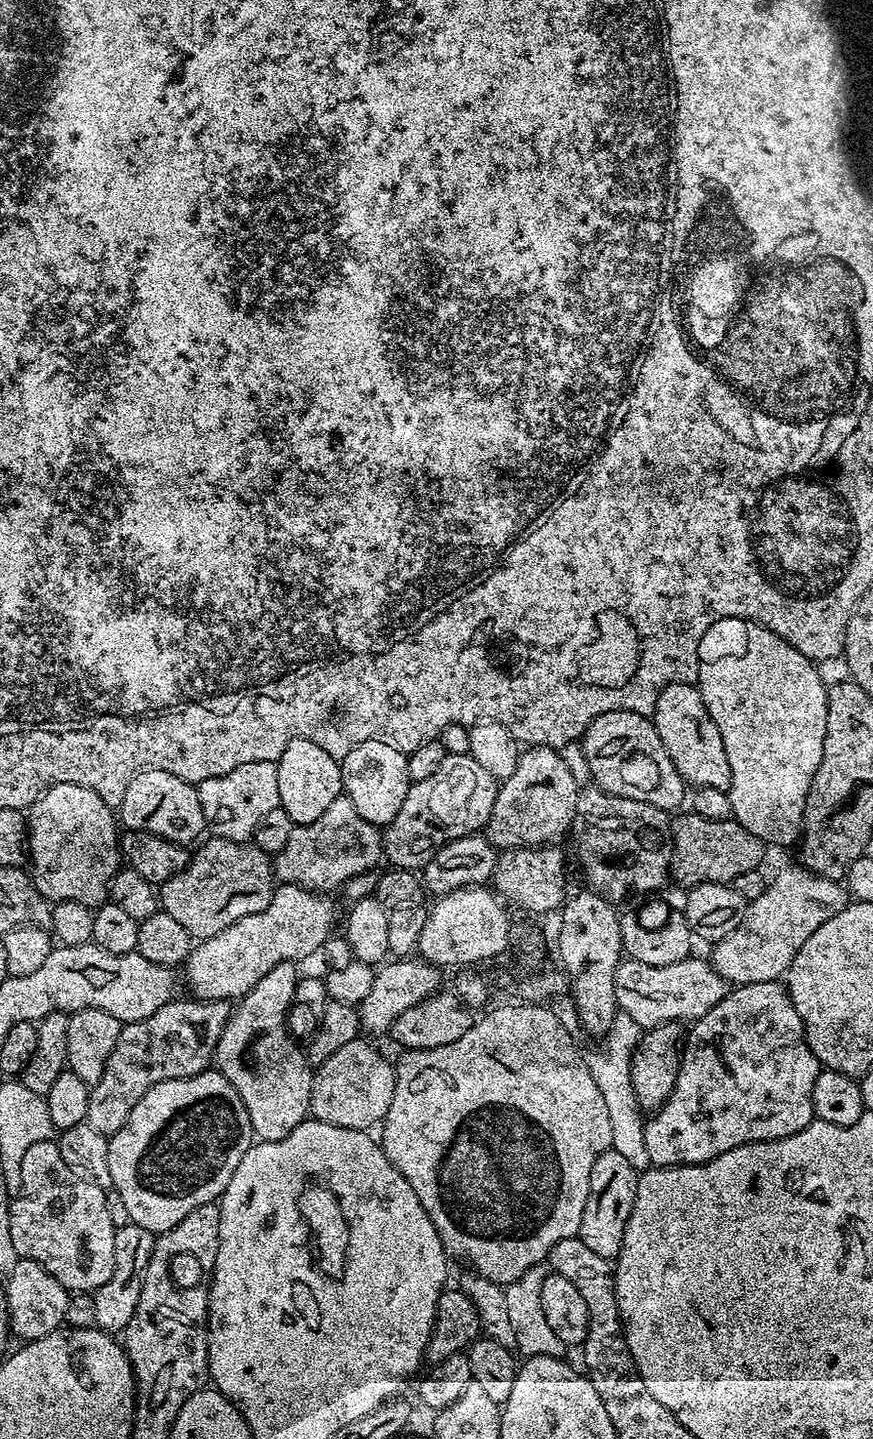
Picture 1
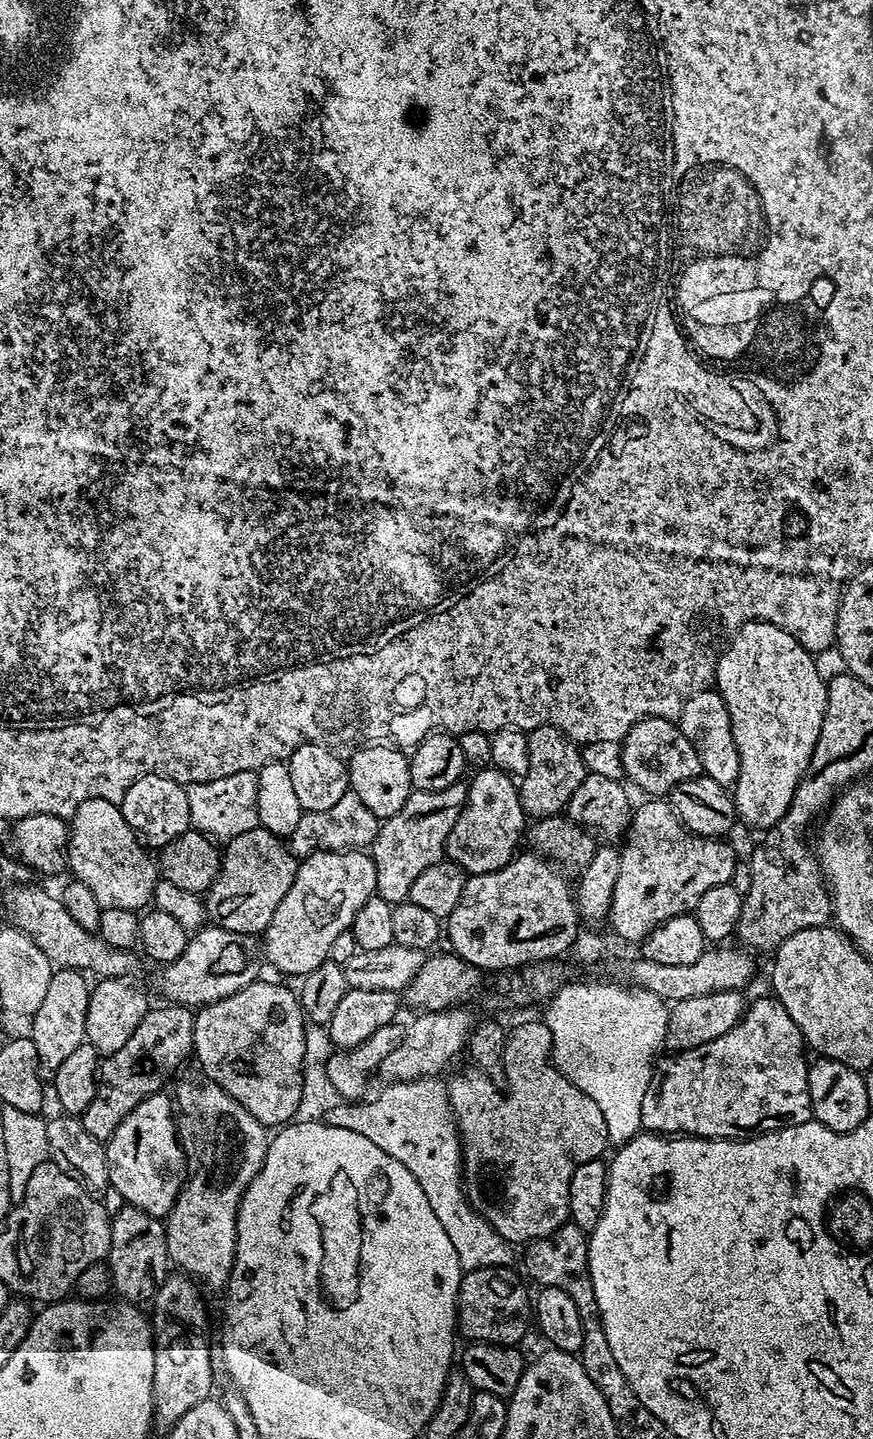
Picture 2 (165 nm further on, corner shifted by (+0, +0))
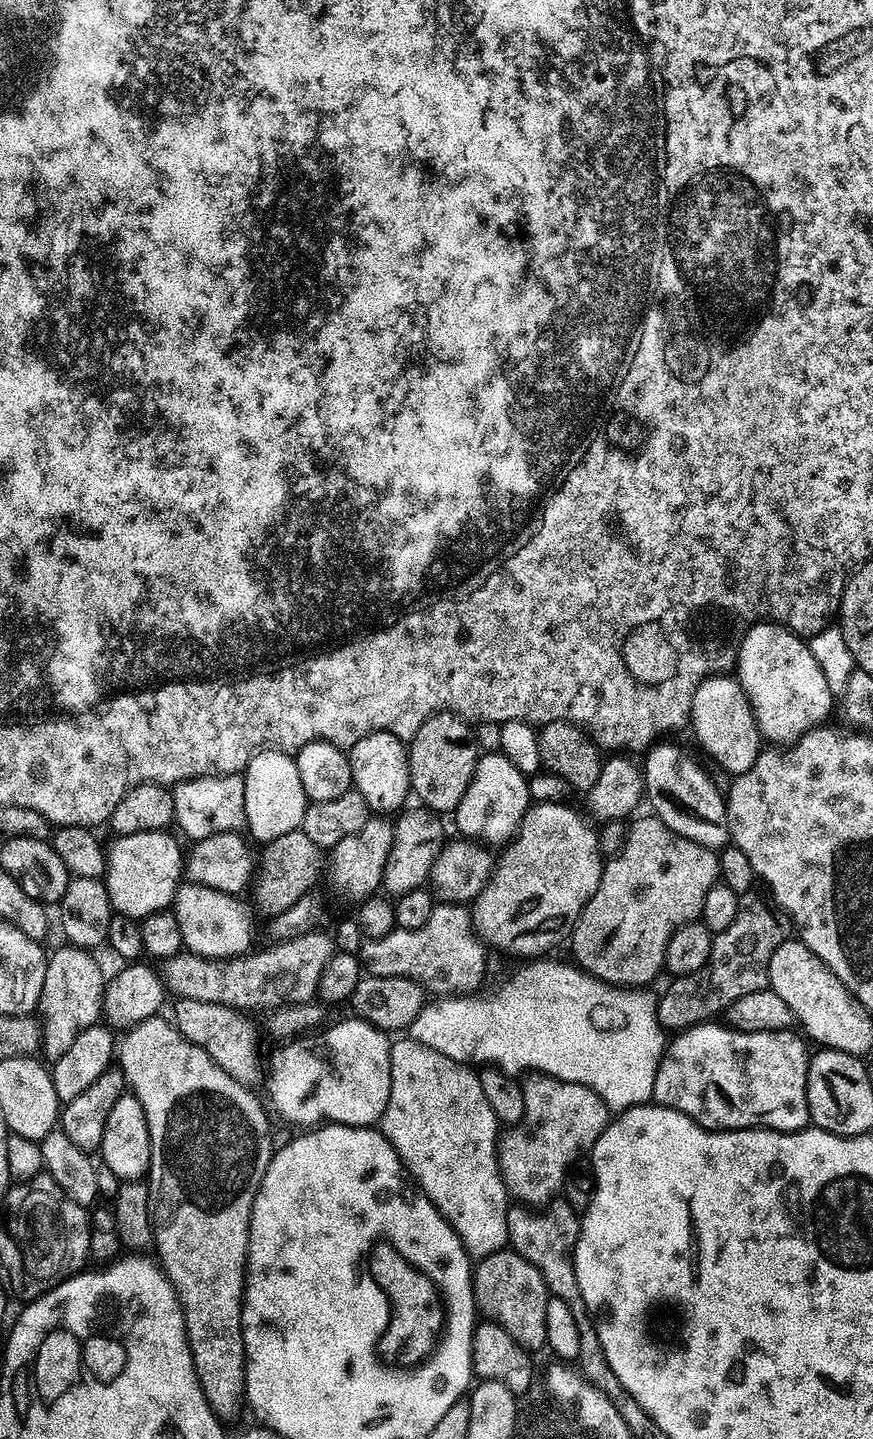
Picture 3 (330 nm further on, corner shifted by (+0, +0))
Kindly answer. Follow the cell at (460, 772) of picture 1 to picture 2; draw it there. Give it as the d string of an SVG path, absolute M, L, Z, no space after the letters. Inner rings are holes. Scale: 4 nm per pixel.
M461 782L446 786L446 790L433 792L413 791L406 798L402 810L383 821L376 841L370 846L370 855L376 867L375 895L386 898L391 904L402 904L408 899L410 886L426 866L434 866L445 859L444 843L462 814L468 797L468 785Z

